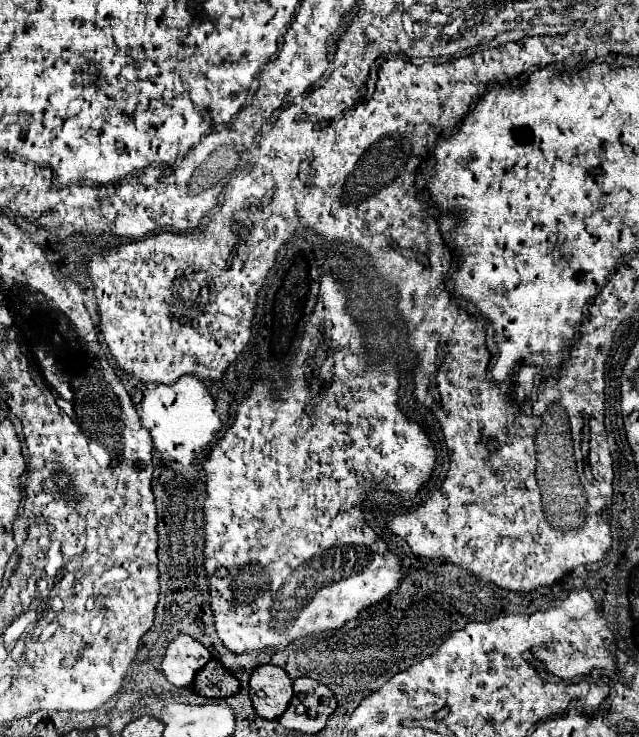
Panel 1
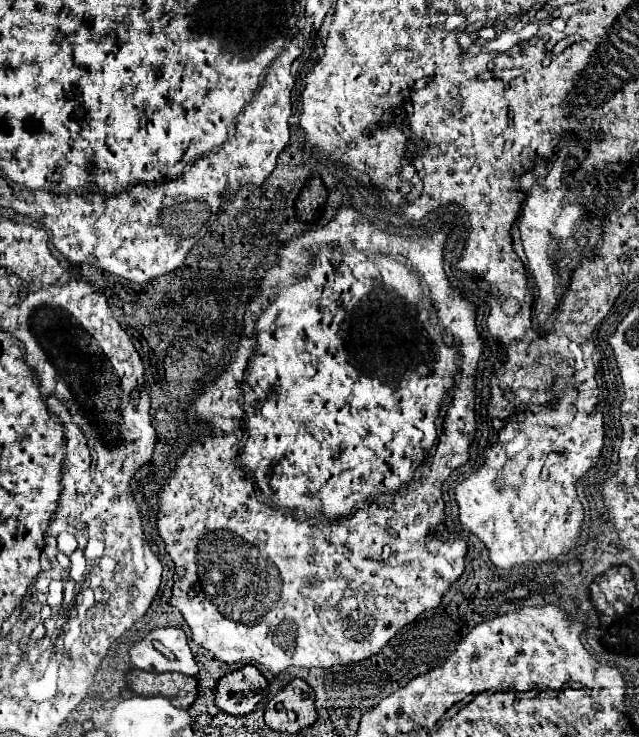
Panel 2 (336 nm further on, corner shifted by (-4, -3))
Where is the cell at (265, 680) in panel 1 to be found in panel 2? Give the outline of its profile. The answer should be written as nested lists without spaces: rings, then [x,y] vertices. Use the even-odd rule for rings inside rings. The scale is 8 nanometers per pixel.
[[[245,665],[237,671],[223,675],[217,681],[215,705],[229,715],[247,715],[255,709],[259,701],[267,697],[267,691],[269,687],[265,677],[253,665]],[[251,689],[259,689],[259,693],[247,697],[247,691]]]

